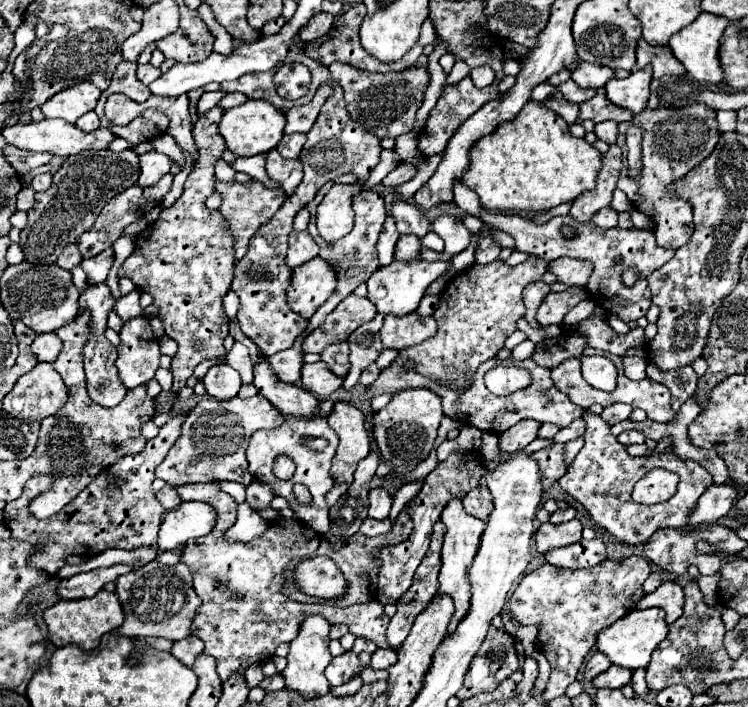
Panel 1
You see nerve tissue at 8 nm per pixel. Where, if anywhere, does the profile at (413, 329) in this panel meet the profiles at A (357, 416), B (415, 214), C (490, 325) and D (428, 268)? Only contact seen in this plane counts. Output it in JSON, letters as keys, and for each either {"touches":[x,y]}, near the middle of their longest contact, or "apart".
{"A":"apart","B":"apart","C":{"touches":[424,340]},"D":{"touches":[400,315]}}

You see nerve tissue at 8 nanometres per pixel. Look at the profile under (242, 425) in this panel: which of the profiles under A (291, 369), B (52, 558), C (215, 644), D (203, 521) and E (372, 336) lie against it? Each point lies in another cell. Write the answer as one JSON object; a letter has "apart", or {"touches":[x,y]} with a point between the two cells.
{"A":"apart","B":{"touches":[171,446]},"C":{"touches":[199,481]},"D":"apart","E":"apart"}

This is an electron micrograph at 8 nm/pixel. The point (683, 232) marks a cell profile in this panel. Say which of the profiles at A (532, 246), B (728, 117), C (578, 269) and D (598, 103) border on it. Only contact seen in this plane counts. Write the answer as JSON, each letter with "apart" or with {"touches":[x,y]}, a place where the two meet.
{"A":{"touches":[658,244]},"B":{"touches":[716,122]},"C":"apart","D":{"touches":[630,120]}}

